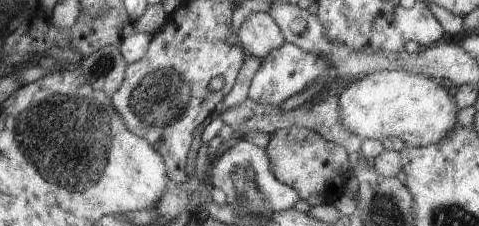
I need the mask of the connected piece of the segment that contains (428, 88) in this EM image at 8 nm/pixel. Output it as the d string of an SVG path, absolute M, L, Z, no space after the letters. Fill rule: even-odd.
M383 70L351 80L338 99L341 123L363 139L399 137L413 148L439 143L457 122L457 104L439 81L421 73Z

